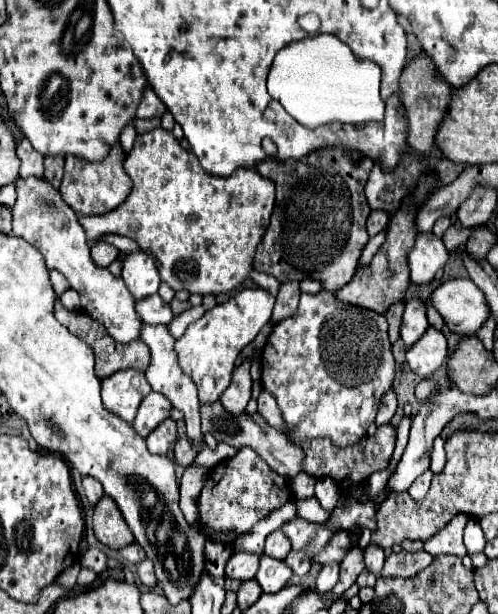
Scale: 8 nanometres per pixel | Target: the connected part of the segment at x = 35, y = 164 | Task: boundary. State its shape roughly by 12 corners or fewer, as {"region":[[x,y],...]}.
{"region":[[27,139],[17,145],[19,177],[43,177],[43,155]]}

